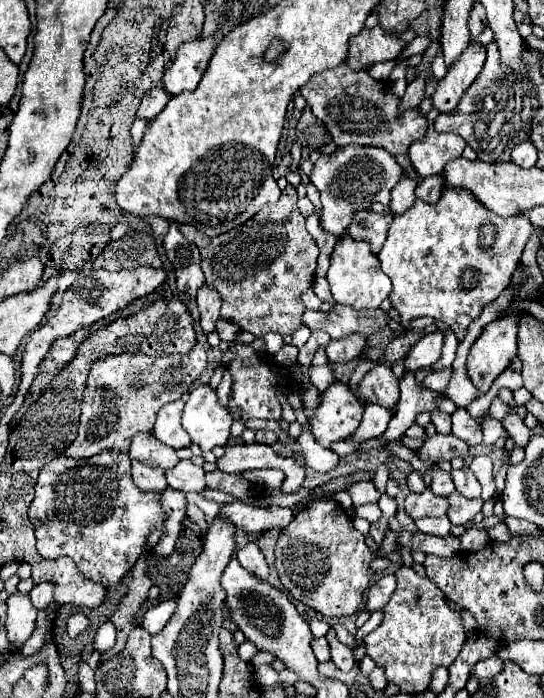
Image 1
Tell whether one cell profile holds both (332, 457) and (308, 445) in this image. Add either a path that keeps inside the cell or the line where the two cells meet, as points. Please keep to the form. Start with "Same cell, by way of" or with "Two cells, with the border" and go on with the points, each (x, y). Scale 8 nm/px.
Same cell, by way of (320, 456)

